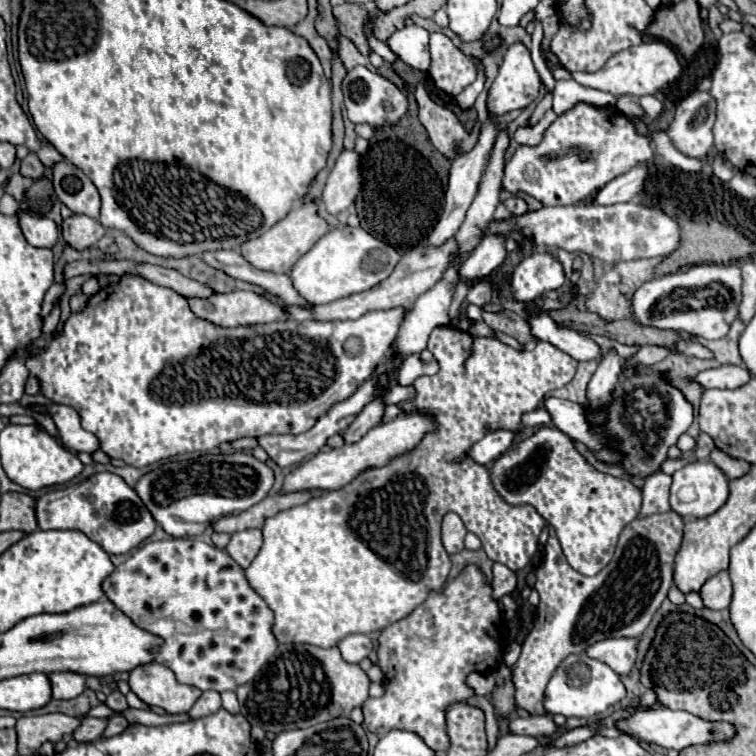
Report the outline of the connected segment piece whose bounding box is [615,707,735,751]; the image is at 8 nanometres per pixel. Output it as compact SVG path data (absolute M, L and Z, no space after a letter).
M651 707L647 711L635 711L633 715L619 719L615 727L621 733L633 735L641 741L655 743L663 749L677 749L677 751L681 751L683 747L695 745L695 743L711 743L711 741L721 741L721 739L729 739L731 735L735 735L735 729L729 723L703 723L703 719L695 719L695 715L687 711L671 711L667 707L655 707L655 709Z

